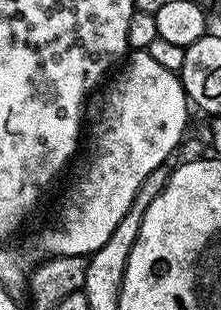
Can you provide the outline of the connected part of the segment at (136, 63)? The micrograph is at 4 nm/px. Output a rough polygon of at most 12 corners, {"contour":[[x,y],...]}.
{"contour":[[133,51],[88,116],[46,256],[107,245],[185,135],[180,74]]}

